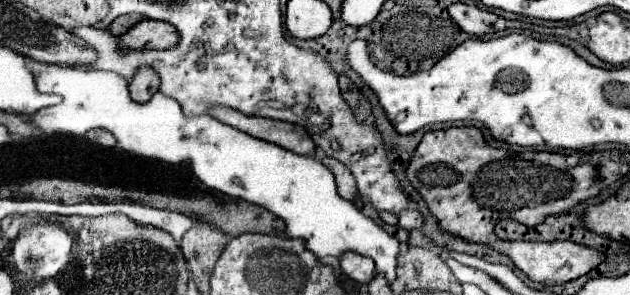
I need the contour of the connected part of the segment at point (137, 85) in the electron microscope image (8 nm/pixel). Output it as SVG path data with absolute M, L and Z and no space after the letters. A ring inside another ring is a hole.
M143 65L137 69L133 79L129 81L129 93L135 101L149 101L149 97L159 89L159 75L153 67Z

